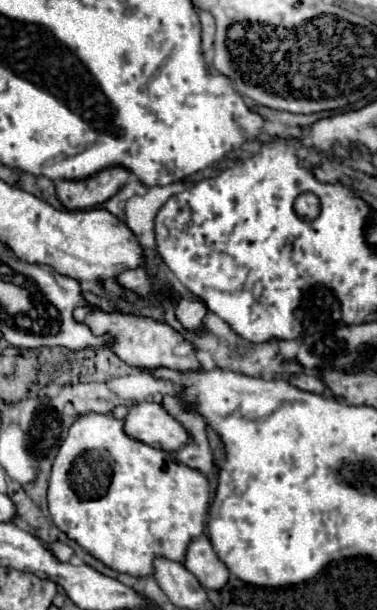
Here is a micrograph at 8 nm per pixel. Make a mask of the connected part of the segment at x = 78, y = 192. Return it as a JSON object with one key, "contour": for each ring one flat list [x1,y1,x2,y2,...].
{"contour":[[110,167,82,181,56,181,56,197,70,211,100,205,126,185,128,175,122,167]]}

